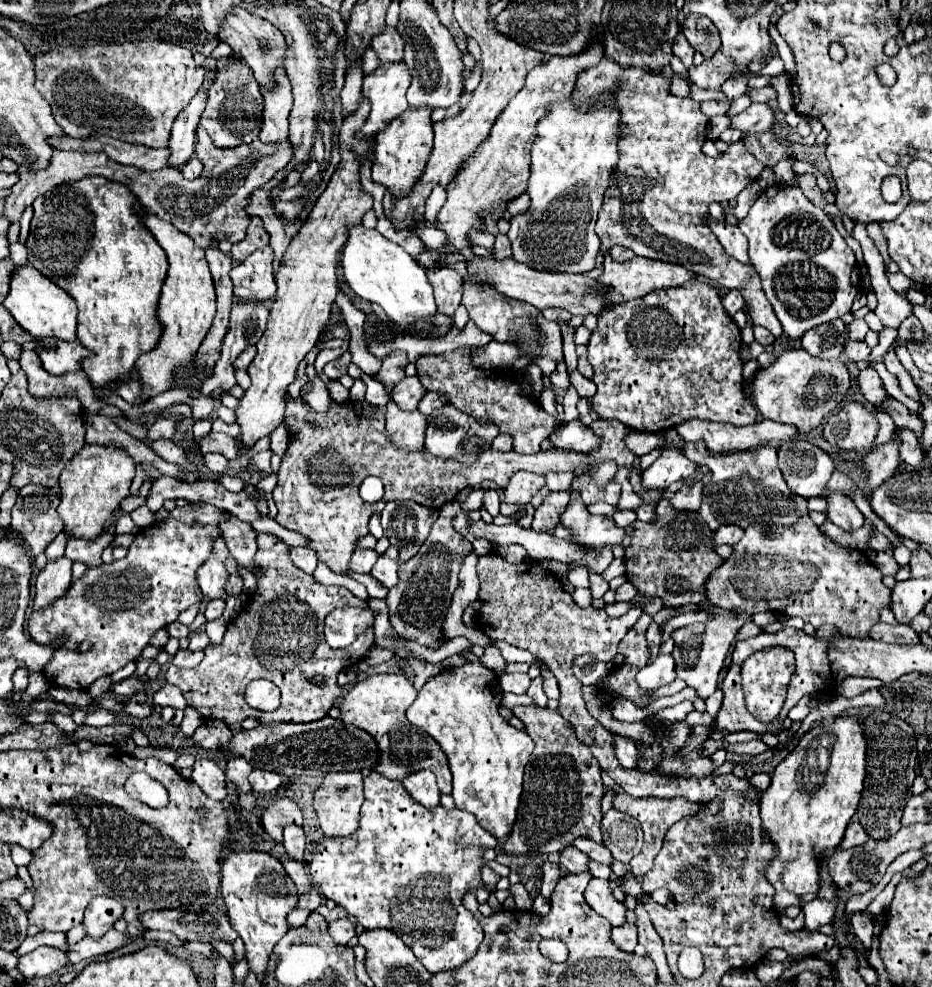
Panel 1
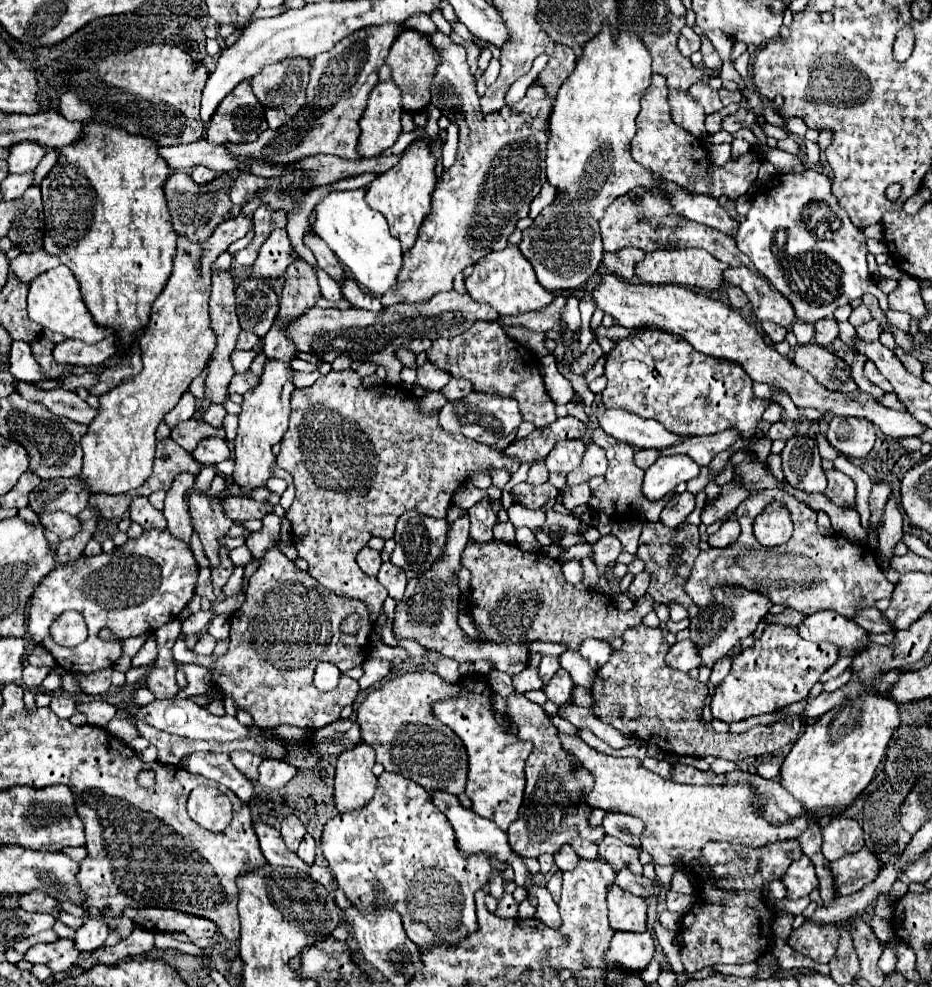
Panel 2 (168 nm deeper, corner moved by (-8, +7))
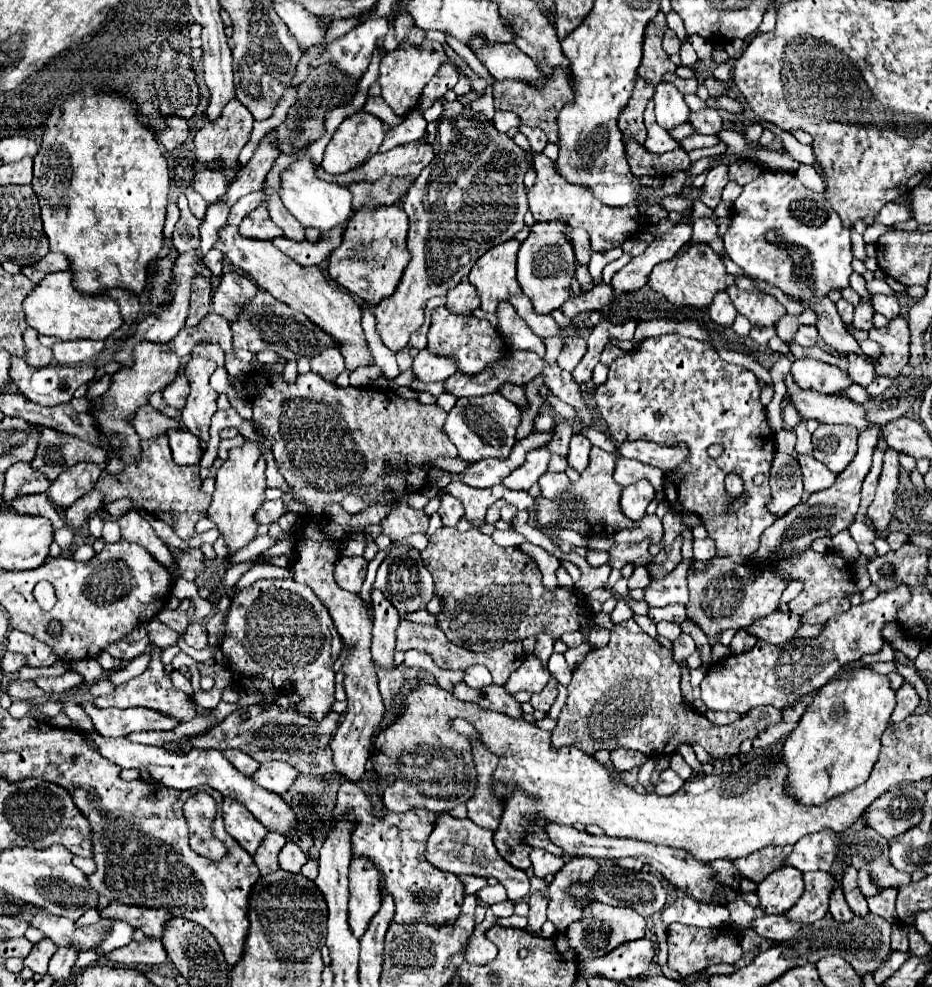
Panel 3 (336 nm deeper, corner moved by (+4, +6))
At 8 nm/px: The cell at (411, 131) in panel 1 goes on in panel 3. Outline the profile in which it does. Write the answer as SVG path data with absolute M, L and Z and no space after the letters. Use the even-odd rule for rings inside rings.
M390 205L390 209L354 213L354 217L348 221L342 245L328 257L328 273L332 281L370 305L378 305L378 301L388 299L396 291L410 261L410 253L406 249L406 233L408 217L400 205ZM358 245L362 245L360 251L356 251Z

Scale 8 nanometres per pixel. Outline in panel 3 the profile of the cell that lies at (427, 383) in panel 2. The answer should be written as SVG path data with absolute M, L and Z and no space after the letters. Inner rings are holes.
M422 349L414 359L412 369L416 371L420 381L430 383L430 381L446 381L452 373L458 371L458 365L456 365L456 359L452 357L434 355L428 349Z

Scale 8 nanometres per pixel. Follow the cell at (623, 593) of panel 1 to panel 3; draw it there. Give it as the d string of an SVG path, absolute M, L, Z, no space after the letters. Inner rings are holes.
M636 567L634 573L632 573L632 577L628 579L628 587L630 589L646 589L650 583L652 583L650 573L644 567Z

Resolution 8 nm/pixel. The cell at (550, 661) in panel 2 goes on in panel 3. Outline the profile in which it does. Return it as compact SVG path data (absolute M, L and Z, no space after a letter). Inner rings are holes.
M540 633L536 637L536 649L534 649L536 657L540 657L540 661L544 661L544 665L546 665L552 651L554 651L554 639L548 633Z

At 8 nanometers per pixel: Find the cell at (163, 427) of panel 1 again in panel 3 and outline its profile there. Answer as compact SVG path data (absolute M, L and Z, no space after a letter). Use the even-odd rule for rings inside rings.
M176 375L176 379L168 385L168 389L164 389L164 401L174 407L174 409L184 409L186 405L186 397L190 393L190 383L186 379L186 375Z

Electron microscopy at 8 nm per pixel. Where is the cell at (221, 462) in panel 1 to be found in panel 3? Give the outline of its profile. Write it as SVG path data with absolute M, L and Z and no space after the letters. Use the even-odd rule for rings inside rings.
M168 429L170 449L174 455L176 465L196 465L200 459L200 441L196 441L196 435L188 433L186 429Z

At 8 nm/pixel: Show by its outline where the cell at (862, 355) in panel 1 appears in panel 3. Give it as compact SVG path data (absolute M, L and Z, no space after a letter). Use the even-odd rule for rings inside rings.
M862 299L860 305L856 305L854 309L854 327L856 329L866 329L870 331L872 329L872 315L874 315L874 309L872 309L872 303Z

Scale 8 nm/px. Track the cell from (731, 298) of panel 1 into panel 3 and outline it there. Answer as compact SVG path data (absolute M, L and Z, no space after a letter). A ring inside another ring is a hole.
M718 293L712 301L712 305L708 307L708 315L712 319L712 323L716 323L720 329L724 327L730 327L736 319L736 309L728 297L728 293Z

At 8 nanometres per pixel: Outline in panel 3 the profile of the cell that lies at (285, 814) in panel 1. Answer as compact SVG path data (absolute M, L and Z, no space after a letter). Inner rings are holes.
M268 833L254 853L254 863L260 869L260 875L268 875L278 869L278 851L284 847L286 837L280 837L280 833Z

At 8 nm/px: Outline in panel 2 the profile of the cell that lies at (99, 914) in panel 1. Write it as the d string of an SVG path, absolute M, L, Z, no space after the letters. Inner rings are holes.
M90 918L84 922L84 926L80 926L76 930L74 942L82 952L94 950L106 942L108 934L110 934L110 928L108 928L108 922L104 918Z

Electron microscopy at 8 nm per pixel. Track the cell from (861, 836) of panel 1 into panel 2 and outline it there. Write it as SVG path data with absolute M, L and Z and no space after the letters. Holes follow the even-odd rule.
M846 816L830 818L830 822L822 828L824 858L834 862L844 854L858 852L864 846L864 830L862 826Z

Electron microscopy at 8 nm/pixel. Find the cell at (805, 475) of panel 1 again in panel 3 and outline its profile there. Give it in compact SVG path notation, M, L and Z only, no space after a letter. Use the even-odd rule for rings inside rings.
M776 453L772 473L770 473L770 501L766 503L768 513L774 517L786 515L800 503L802 497L802 477L800 465L796 465L794 455Z

